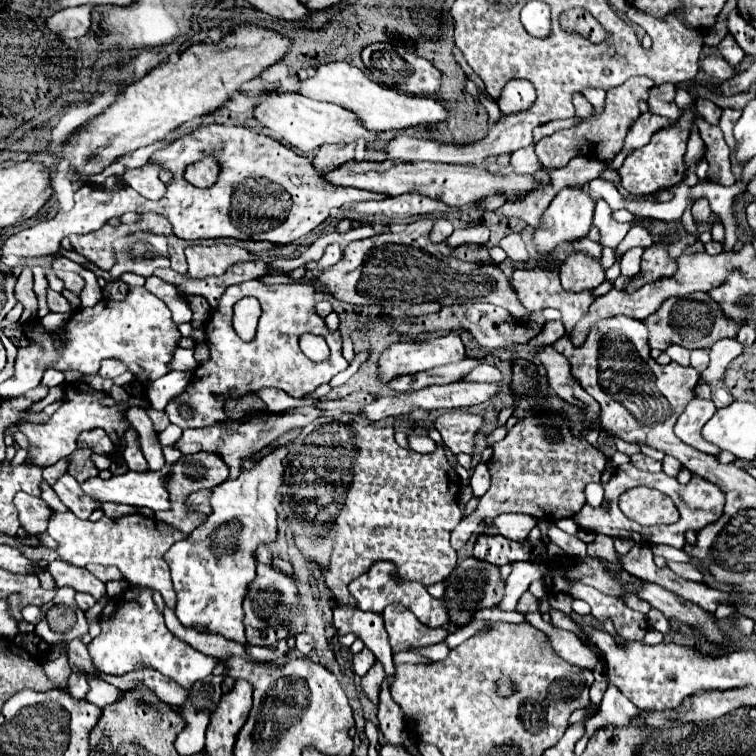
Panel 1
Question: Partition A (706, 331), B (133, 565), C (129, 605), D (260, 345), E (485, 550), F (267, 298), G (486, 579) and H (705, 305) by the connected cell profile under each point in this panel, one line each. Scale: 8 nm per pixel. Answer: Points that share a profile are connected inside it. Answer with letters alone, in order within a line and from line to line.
A H
B
C
D F
E
G

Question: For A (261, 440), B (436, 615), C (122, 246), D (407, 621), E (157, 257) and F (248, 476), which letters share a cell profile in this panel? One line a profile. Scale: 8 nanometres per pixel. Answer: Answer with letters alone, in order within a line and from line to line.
A
B
C E
D
F

